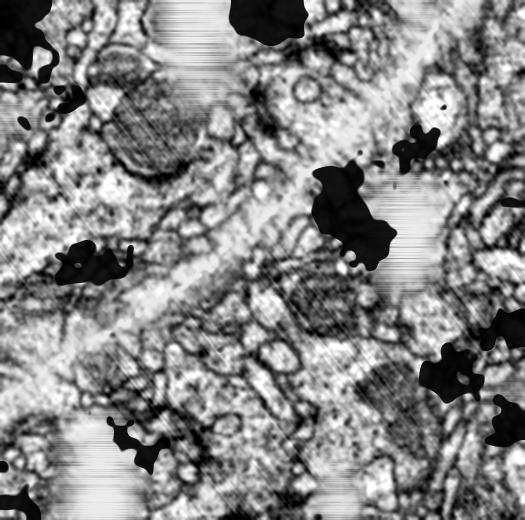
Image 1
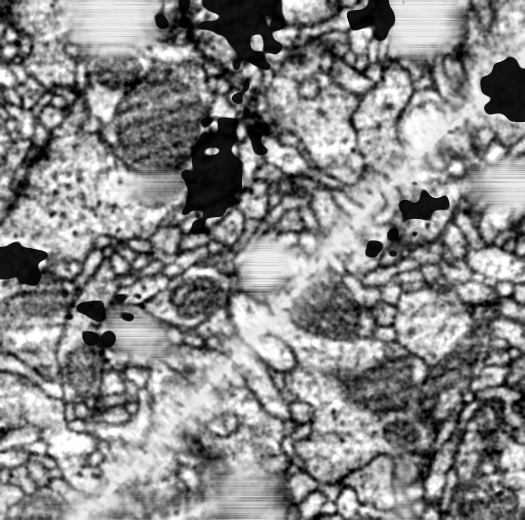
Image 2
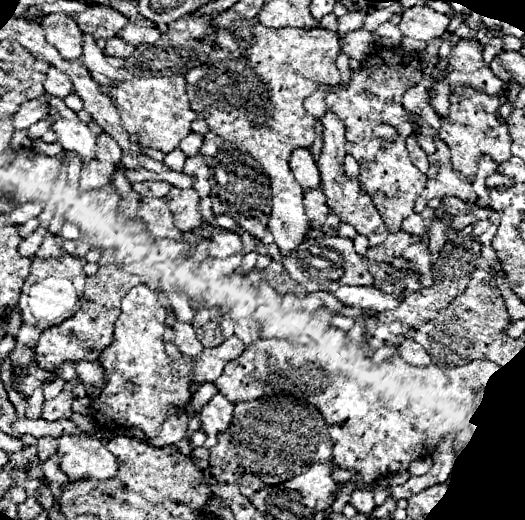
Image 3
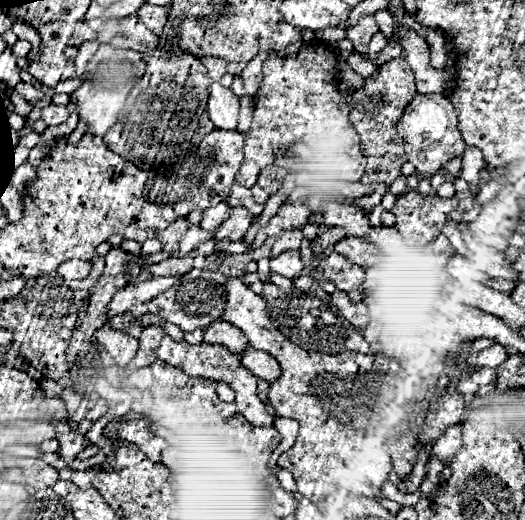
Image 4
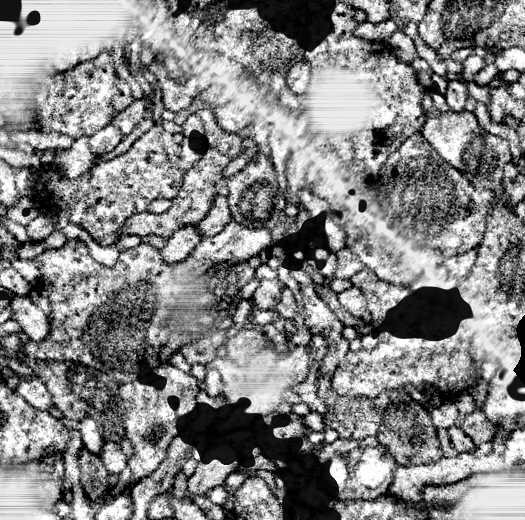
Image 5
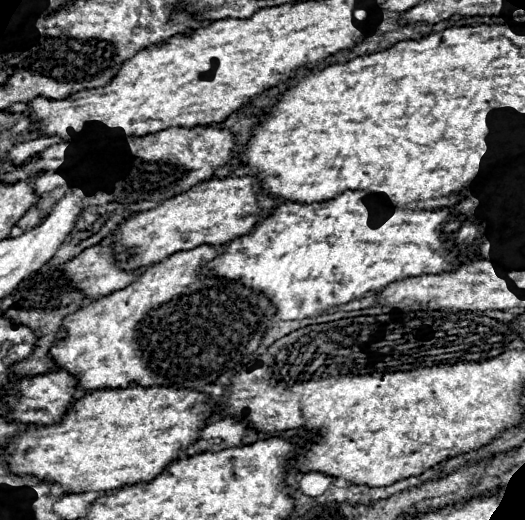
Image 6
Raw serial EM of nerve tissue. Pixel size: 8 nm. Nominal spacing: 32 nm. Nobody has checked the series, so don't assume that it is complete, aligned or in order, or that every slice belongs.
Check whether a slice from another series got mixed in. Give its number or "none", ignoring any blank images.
6

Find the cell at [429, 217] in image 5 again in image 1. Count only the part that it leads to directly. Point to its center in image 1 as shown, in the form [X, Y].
[162, 123]

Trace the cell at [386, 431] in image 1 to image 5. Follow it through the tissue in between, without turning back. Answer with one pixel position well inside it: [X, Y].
[114, 319]

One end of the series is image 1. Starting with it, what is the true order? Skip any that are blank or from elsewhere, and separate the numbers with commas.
1, 2, 3, 4, 5

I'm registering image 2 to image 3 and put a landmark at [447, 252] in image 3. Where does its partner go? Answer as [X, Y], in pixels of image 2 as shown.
[95, 371]

